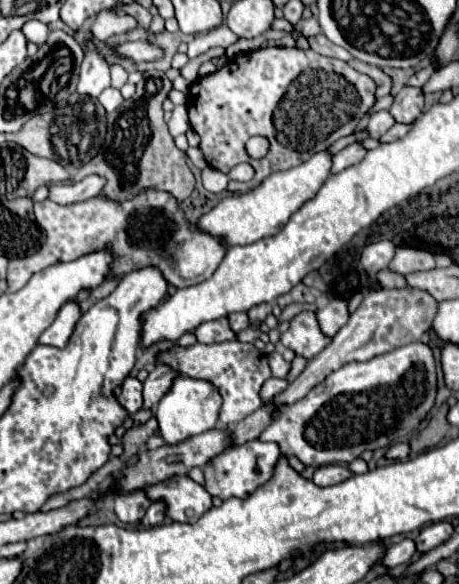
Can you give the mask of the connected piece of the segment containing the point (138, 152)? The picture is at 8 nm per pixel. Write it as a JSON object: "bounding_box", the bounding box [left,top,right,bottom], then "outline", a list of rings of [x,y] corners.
{"bounding_box":[72,71,194,201],"outline":[[[144,71],[142,81],[136,85],[136,95],[124,103],[124,111],[120,111],[118,119],[108,119],[112,123],[108,123],[108,133],[100,153],[88,165],[80,167],[72,181],[100,173],[108,179],[108,185],[102,193],[106,197],[116,197],[116,201],[124,201],[124,197],[132,197],[132,193],[140,193],[140,189],[150,187],[170,191],[178,201],[184,201],[194,189],[194,175],[186,163],[186,153],[174,145],[174,139],[164,121],[162,101],[170,89],[172,83],[164,71]]]}

